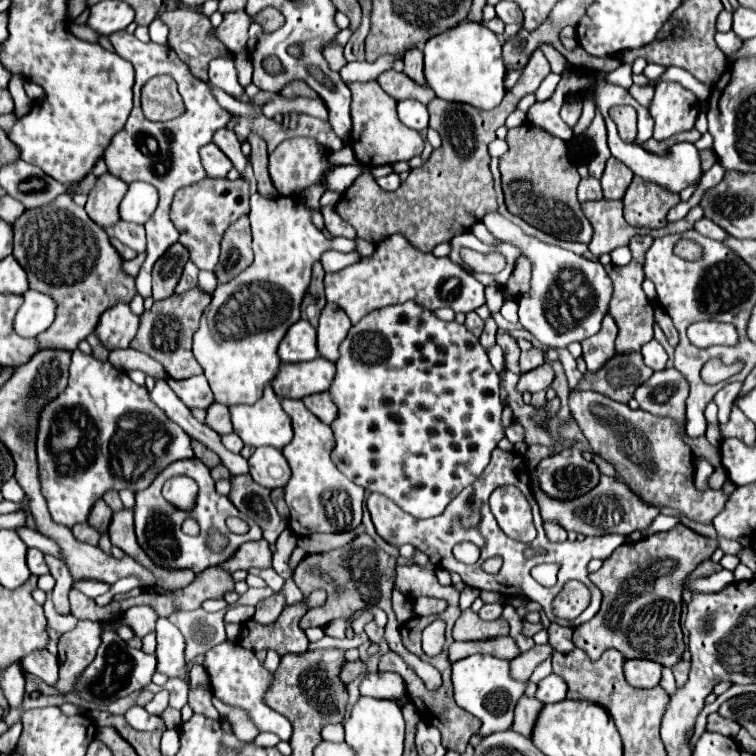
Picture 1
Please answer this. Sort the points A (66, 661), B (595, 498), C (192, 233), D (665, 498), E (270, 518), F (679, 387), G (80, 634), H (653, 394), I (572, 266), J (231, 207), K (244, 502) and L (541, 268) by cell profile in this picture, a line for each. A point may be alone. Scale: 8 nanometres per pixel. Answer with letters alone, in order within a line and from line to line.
A G
B
C J
D
E K
F H
I L

